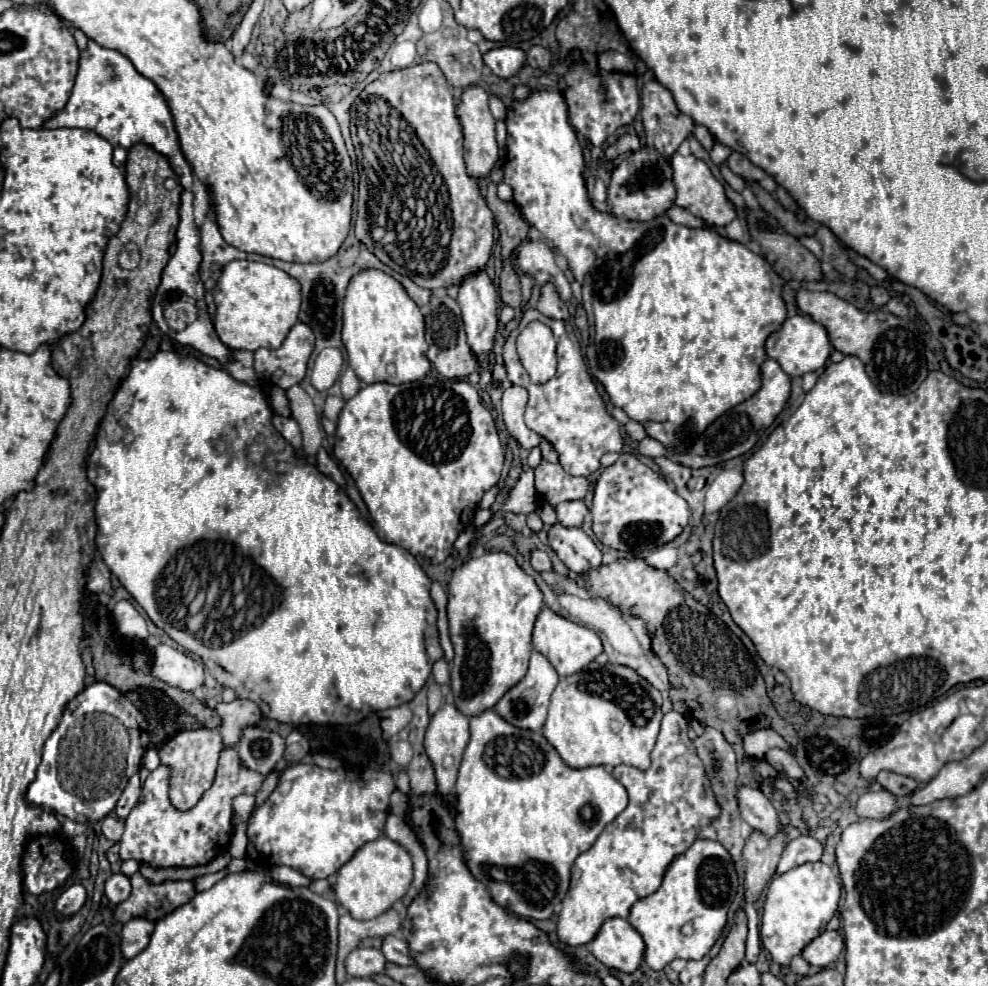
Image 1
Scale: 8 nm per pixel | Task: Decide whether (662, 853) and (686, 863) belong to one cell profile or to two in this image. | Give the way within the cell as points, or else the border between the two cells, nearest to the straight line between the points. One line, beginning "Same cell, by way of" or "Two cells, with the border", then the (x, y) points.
Two cells, with the border (636, 901), (646, 895), (655, 893), (660, 888), (670, 863), (678, 855), (682, 855), (684, 851), (687, 851), (694, 844), (694, 841), (699, 838)

